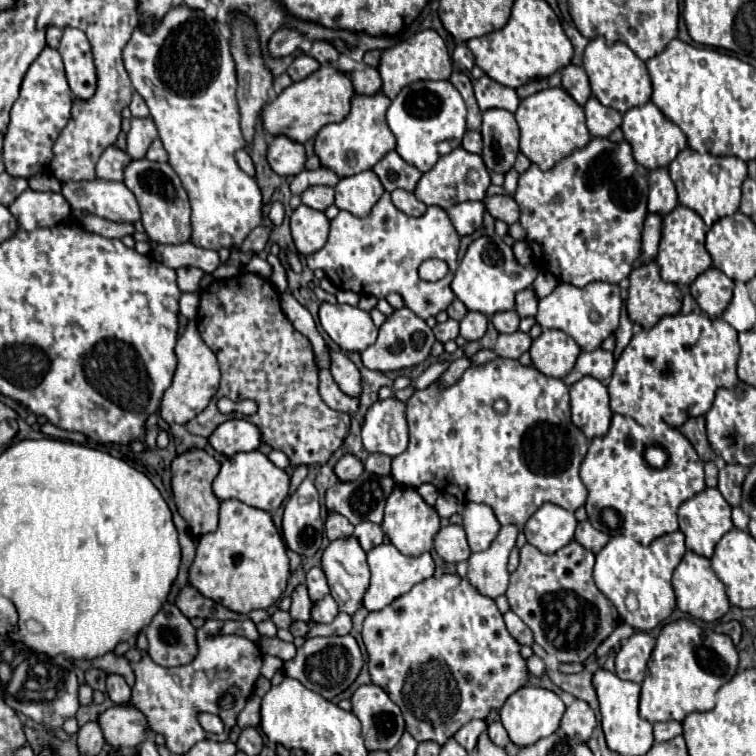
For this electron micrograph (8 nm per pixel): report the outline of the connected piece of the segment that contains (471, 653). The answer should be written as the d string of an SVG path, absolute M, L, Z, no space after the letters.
M457 574L431 576L383 610L369 612L363 622L363 642L369 654L371 682L383 688L401 708L407 730L417 742L435 740L445 744L463 724L473 718L483 720L491 710L499 710L515 690L527 684L527 664L519 654L521 646L509 636L495 600L481 596L467 578Z

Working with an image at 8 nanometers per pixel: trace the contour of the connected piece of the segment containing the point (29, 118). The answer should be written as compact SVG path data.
M45 46L43 52L35 58L35 62L29 66L23 84L21 84L21 94L15 100L11 108L11 122L7 128L5 136L5 146L3 146L3 160L5 160L5 170L11 176L23 176L31 178L39 172L45 172L49 162L51 162L51 146L53 140L59 136L59 132L65 128L71 112L71 90L65 78L65 68L61 54Z

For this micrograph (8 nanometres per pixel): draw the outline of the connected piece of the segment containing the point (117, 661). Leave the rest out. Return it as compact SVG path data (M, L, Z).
M107 652L105 656L93 658L91 662L93 662L93 666L95 666L95 668L101 668L101 670L105 670L107 674L111 674L111 672L115 672L115 674L121 674L121 676L127 680L127 684L129 684L129 686L133 686L133 682L135 682L135 676L133 676L133 670L131 670L129 662L127 662L123 656L117 656L115 652Z

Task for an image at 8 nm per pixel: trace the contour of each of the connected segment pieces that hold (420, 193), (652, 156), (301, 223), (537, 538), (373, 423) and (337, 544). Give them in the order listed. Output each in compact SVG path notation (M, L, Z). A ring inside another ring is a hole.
M455 148L453 152L441 156L441 160L427 172L423 172L421 180L415 186L415 196L425 202L427 206L441 206L441 208L449 208L453 204L459 202L467 202L467 200L483 200L485 192L489 188L491 180L489 180L489 172L481 160L479 154L471 154L465 152L465 148Z
M647 102L645 106L637 106L637 108L629 108L623 114L623 124L621 130L625 134L625 140L631 144L633 148L633 156L635 160L645 166L647 170L655 170L655 168L663 168L669 166L671 160L675 160L675 156L687 146L687 136L679 130L677 124L673 124L671 120L667 120L663 116L663 112L653 104Z
M299 204L291 214L291 234L299 254L313 254L325 246L329 236L329 218L325 212Z
M543 504L525 524L523 532L527 542L543 554L553 554L573 540L577 520L573 512L557 506Z
M387 398L375 402L363 422L363 446L367 452L381 452L387 456L399 456L407 448L407 418L405 402Z
M345 536L329 542L329 546L323 550L321 568L327 576L331 596L337 600L339 610L347 614L355 614L355 610L361 606L365 590L369 588L369 566L365 564L365 550L361 548L359 540L355 536Z

